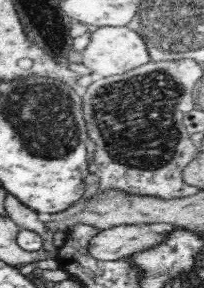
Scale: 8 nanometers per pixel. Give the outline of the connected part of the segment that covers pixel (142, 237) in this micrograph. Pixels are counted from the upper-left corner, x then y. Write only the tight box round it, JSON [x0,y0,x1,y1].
[89,224,169,262]

